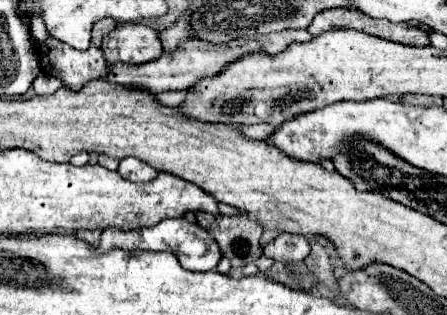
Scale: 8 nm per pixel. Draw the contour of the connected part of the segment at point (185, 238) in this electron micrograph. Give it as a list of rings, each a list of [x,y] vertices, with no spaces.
[[[174,218],[174,220],[162,220],[160,224],[152,226],[152,228],[138,228],[138,230],[120,230],[120,228],[106,228],[102,232],[102,240],[98,246],[102,252],[108,248],[124,248],[124,250],[170,250],[176,254],[176,258],[180,260],[182,268],[186,270],[194,270],[194,272],[206,272],[206,270],[214,270],[218,260],[220,260],[220,250],[218,244],[214,242],[214,238],[200,228],[198,224],[190,224],[184,218]]]

